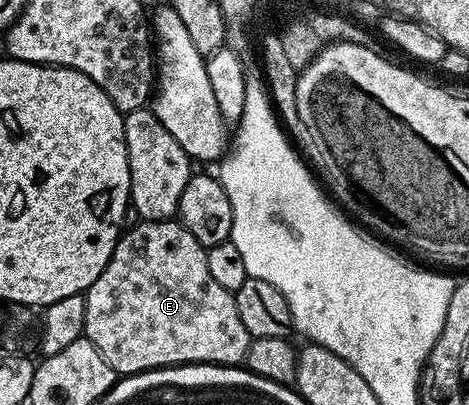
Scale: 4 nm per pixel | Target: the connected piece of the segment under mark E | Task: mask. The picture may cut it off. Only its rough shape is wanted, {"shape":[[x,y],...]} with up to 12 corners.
{"shape":[[140,219],[85,293],[116,374],[239,366],[252,336],[207,249]]}

